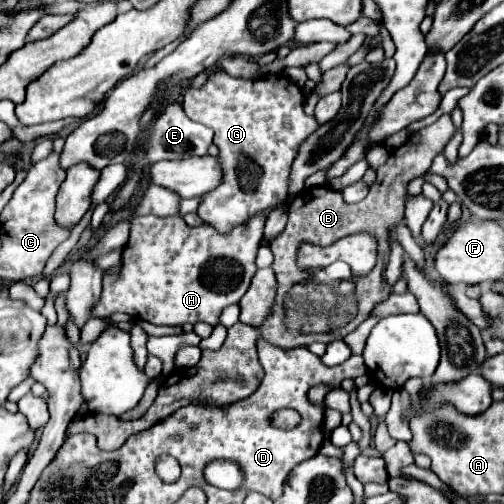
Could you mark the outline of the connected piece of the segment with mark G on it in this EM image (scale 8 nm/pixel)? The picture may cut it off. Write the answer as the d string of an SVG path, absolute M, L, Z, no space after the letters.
M220 71L220 75L210 77L202 89L184 93L182 107L188 119L214 131L214 145L218 147L216 159L224 171L224 179L220 187L200 197L202 201L196 213L220 233L246 223L252 215L286 199L296 149L318 127L316 119L308 117L302 109L305 102L302 89L289 79L282 74L242 79Z

